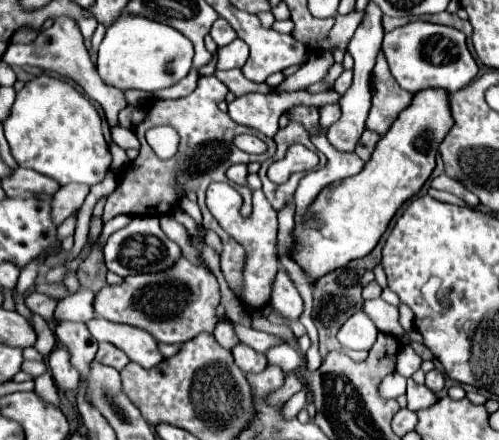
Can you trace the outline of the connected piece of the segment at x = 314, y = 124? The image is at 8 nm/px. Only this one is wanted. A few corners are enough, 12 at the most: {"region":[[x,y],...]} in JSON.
{"region":[[296,105],[286,111],[290,121],[302,123],[310,135],[326,133],[320,107]]}

